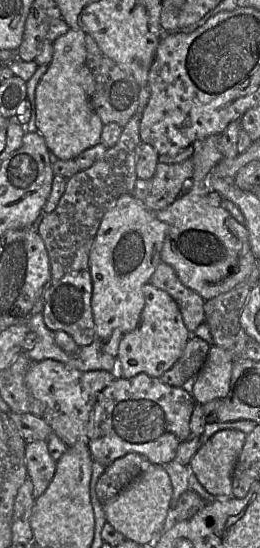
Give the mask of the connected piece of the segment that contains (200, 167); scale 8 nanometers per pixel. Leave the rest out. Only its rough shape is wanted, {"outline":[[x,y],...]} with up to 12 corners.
{"outline":[[220,135],[193,145],[192,182],[202,182],[223,159]]}

